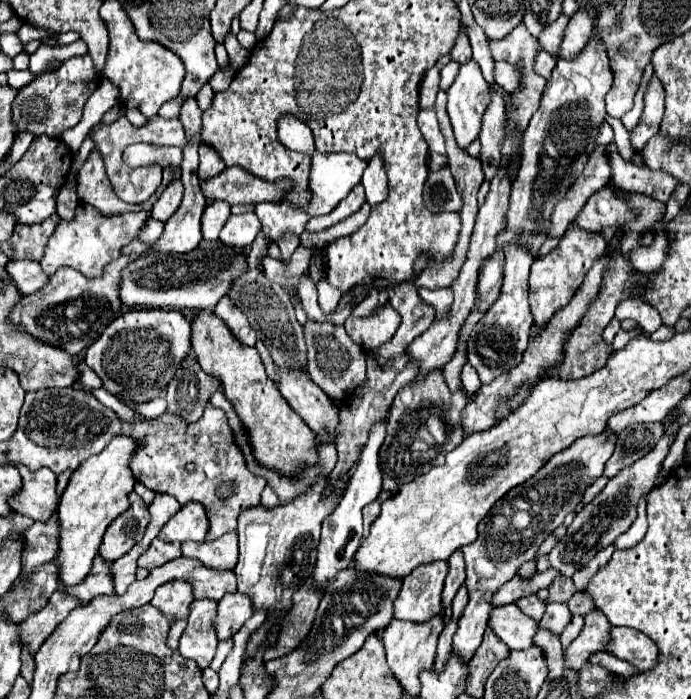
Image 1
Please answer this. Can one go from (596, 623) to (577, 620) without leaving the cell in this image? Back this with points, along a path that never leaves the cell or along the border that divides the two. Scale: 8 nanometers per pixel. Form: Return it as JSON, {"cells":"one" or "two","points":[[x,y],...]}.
{"cells":"two","points":[[563,650],[565,650],[576,638],[578,638],[580,632],[582,632],[582,628],[584,628],[585,624],[583,617]]}

